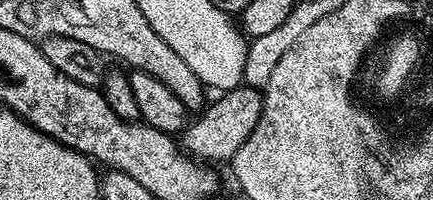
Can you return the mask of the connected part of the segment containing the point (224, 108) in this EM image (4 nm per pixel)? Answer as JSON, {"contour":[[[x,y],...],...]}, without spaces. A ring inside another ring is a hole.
{"contour":[[[241,84],[236,89],[224,89],[218,94],[215,102],[208,104],[198,114],[199,117],[190,122],[181,134],[181,145],[190,156],[204,162],[230,162],[235,152],[253,135],[263,110],[263,95],[258,88]],[[211,105],[211,106],[210,106]],[[183,140],[183,141],[182,141]]]}

